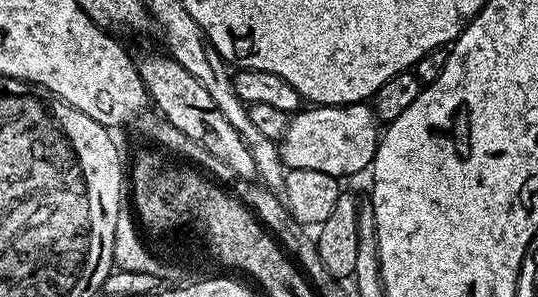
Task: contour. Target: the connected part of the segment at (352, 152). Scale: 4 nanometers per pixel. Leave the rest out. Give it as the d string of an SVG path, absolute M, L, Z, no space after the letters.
M369 103L306 106L289 117L280 141L282 163L287 169L320 170L320 174L339 178L354 176L373 165L379 139L380 121Z

